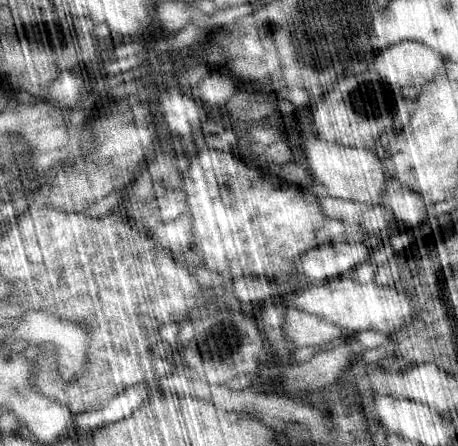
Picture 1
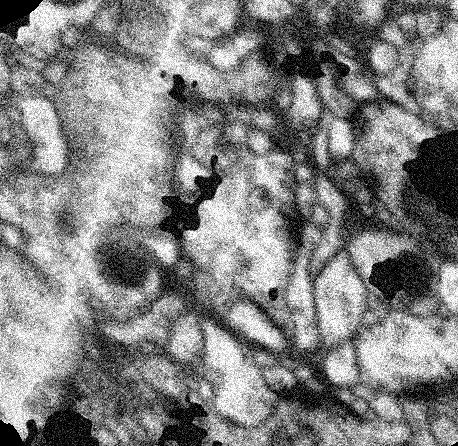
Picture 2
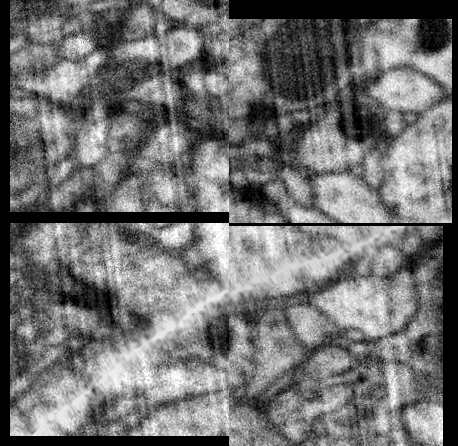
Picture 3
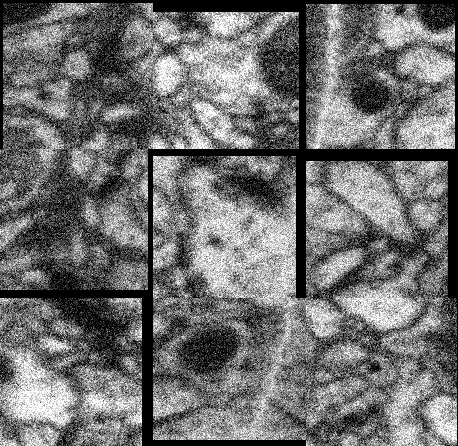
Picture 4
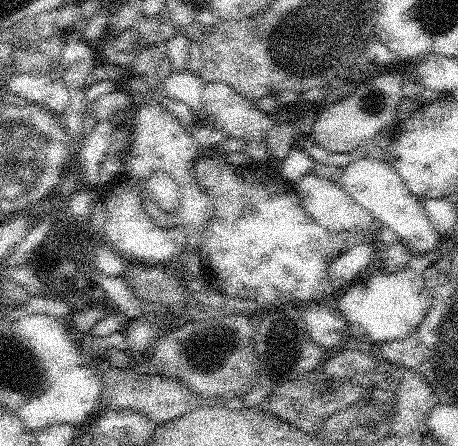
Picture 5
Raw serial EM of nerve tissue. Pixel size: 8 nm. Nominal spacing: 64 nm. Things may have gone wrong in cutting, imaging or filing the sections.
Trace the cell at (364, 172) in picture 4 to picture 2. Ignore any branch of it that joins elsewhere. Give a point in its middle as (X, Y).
(340, 297)

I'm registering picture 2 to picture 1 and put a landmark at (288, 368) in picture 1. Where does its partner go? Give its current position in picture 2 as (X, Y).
(139, 339)

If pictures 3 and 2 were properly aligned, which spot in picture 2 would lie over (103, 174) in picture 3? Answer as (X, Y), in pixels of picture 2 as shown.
(203, 81)

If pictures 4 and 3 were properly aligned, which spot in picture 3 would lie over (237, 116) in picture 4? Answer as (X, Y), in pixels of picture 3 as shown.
(233, 120)

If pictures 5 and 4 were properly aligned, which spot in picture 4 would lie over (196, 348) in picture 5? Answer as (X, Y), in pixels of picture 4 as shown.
(194, 350)

